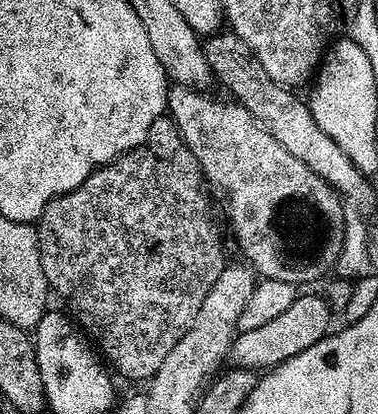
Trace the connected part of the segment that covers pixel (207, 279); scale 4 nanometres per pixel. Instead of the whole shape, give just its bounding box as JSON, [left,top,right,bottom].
[38,117,226,381]

